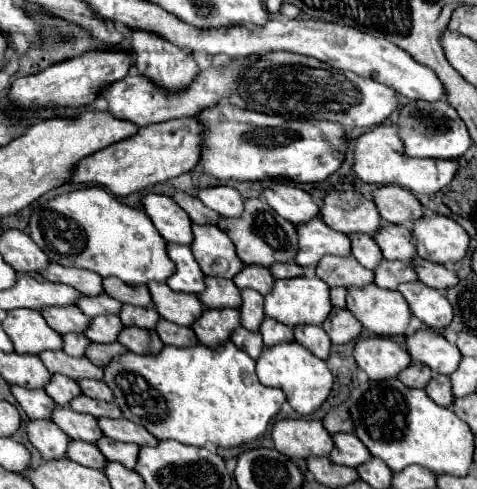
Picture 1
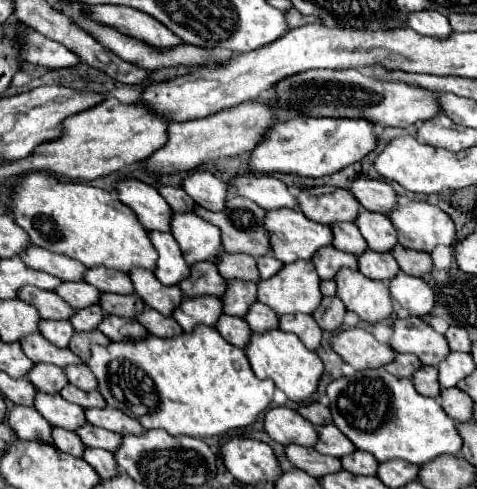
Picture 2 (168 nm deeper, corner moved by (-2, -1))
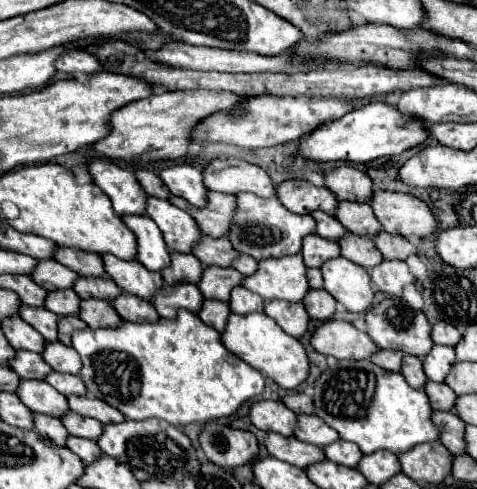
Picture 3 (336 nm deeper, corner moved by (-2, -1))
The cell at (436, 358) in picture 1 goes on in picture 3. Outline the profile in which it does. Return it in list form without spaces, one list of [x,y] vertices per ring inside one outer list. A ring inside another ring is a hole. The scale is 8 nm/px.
[[[386,298],[380,304],[376,304],[372,310],[368,310],[366,314],[366,332],[368,336],[380,346],[380,348],[390,348],[390,350],[400,350],[404,354],[410,356],[418,356],[424,358],[424,354],[428,354],[434,346],[432,338],[430,338],[430,322],[424,316],[424,312],[412,310],[402,298]]]

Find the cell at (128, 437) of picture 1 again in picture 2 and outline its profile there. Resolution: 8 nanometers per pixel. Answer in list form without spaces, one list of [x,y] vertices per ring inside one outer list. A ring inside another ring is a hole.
[[[84,408],[84,416],[90,424],[118,432],[118,434],[142,434],[142,426],[134,418],[116,408]]]

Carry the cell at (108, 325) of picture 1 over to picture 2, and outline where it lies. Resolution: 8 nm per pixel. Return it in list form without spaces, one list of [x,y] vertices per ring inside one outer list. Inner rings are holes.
[[[92,304],[88,308],[80,308],[80,310],[74,310],[72,318],[70,318],[70,324],[74,326],[74,330],[94,330],[98,326],[98,322],[104,318],[104,312],[98,304]]]

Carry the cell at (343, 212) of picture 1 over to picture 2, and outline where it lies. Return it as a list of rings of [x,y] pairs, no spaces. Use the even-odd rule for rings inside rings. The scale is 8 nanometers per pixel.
[[[328,184],[304,188],[296,200],[306,218],[322,224],[352,222],[358,214],[358,200],[348,190]]]

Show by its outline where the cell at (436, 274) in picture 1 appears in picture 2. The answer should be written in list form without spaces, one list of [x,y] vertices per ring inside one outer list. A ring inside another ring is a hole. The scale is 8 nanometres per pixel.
[[[396,244],[392,248],[392,256],[396,258],[398,266],[406,272],[406,274],[412,274],[412,276],[422,276],[422,274],[428,274],[432,272],[432,260],[426,252],[420,252],[420,250],[410,250],[410,248],[404,248],[400,244]]]

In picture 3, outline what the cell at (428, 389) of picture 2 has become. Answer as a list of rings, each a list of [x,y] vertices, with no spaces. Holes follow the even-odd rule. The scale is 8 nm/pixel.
[[[404,356],[404,362],[402,362],[402,374],[406,378],[406,382],[416,388],[416,390],[424,390],[428,378],[422,370],[422,360],[416,358],[416,356]]]

